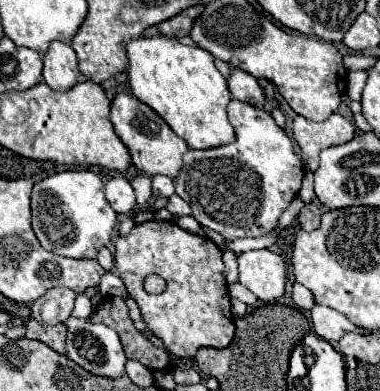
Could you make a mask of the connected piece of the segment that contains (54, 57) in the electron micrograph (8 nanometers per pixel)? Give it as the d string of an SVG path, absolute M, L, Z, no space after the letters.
M51 42L43 58L43 78L53 90L69 90L77 84L79 68L75 50L65 42Z

